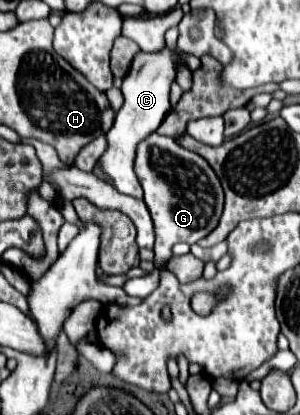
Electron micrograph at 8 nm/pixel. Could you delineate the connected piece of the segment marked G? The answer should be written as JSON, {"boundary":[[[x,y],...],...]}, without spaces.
{"boundary":[[[153,132],[137,148],[135,174],[145,192],[145,204],[155,224],[155,270],[161,270],[173,256],[173,244],[195,244],[215,230],[223,212],[223,188],[213,168],[195,152],[185,150],[173,138]]]}

